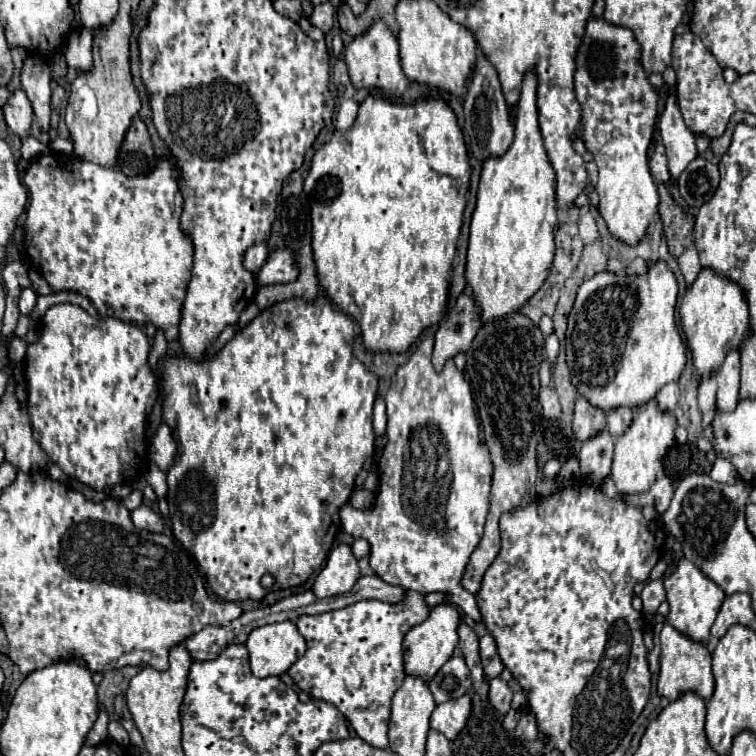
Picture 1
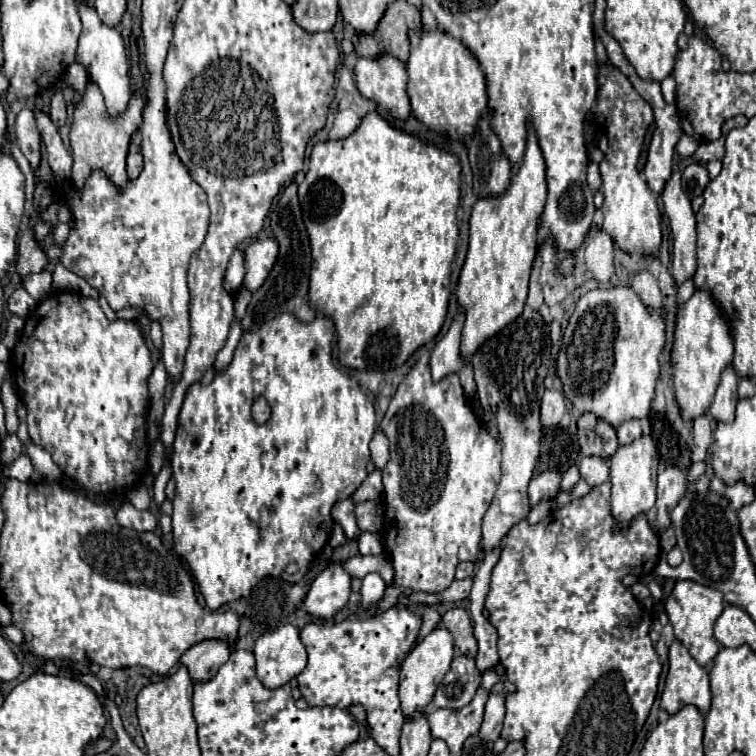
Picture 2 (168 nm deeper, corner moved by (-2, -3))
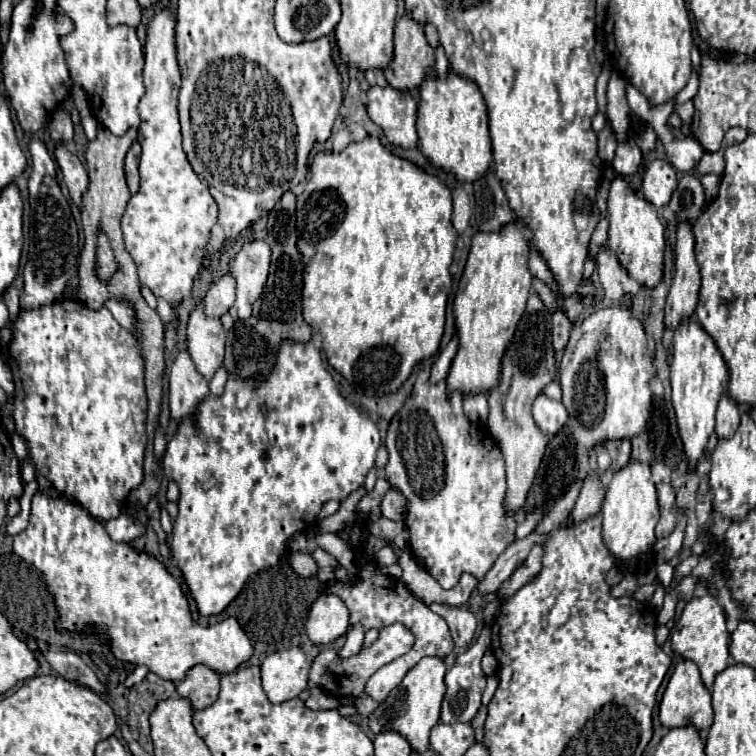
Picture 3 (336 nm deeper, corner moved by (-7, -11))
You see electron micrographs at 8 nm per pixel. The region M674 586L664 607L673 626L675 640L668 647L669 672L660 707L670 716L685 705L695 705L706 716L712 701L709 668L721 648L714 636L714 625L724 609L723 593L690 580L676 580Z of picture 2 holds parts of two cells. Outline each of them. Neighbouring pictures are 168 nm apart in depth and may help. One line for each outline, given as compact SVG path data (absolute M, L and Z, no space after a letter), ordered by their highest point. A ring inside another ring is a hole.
M676 580L674 586L664 607L669 623L673 626L674 636L688 649L697 663L709 669L721 648L714 636L714 625L724 609L723 593L690 580Z
M676 638L668 650L669 672L660 707L670 716L685 705L695 705L706 716L712 701L709 669L697 663Z

